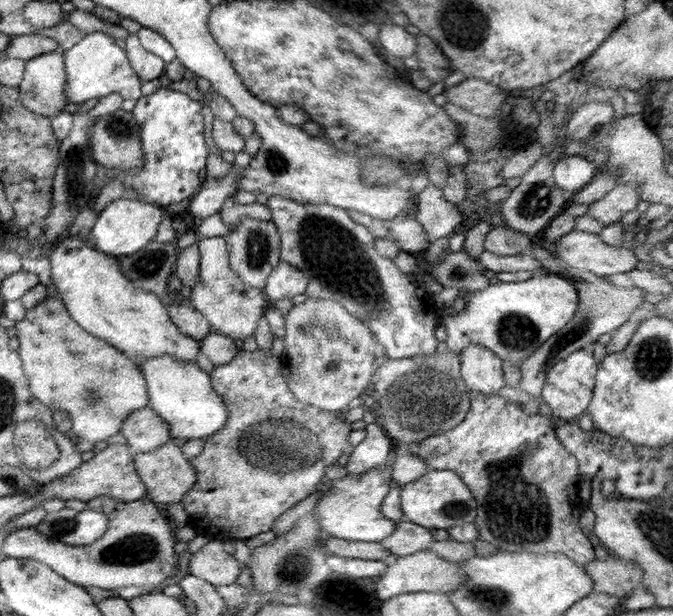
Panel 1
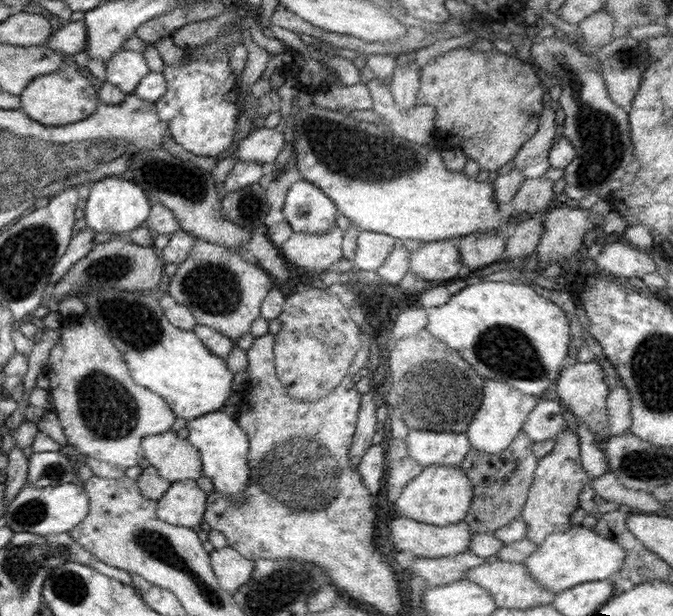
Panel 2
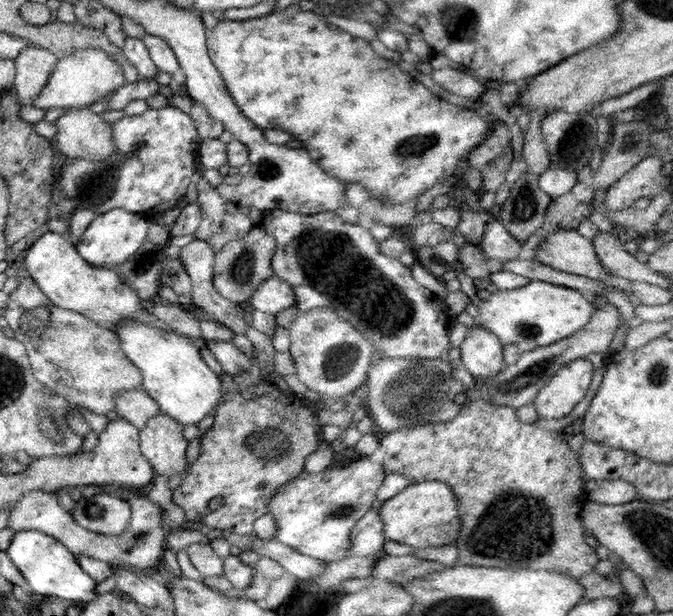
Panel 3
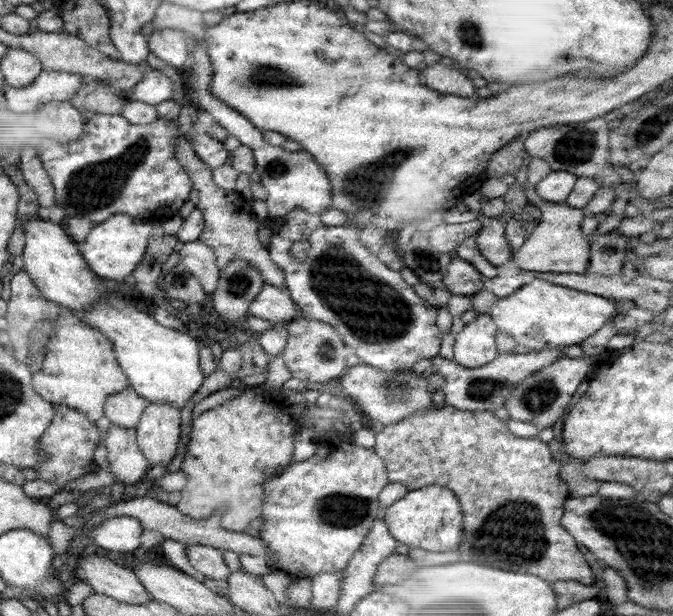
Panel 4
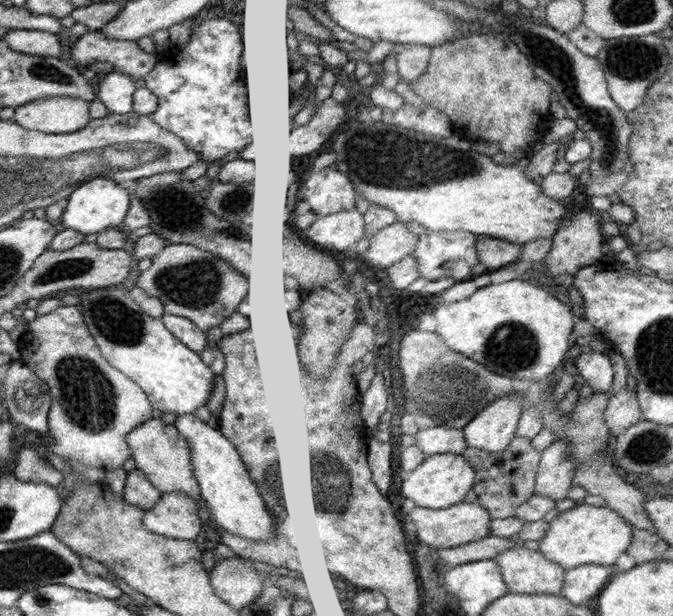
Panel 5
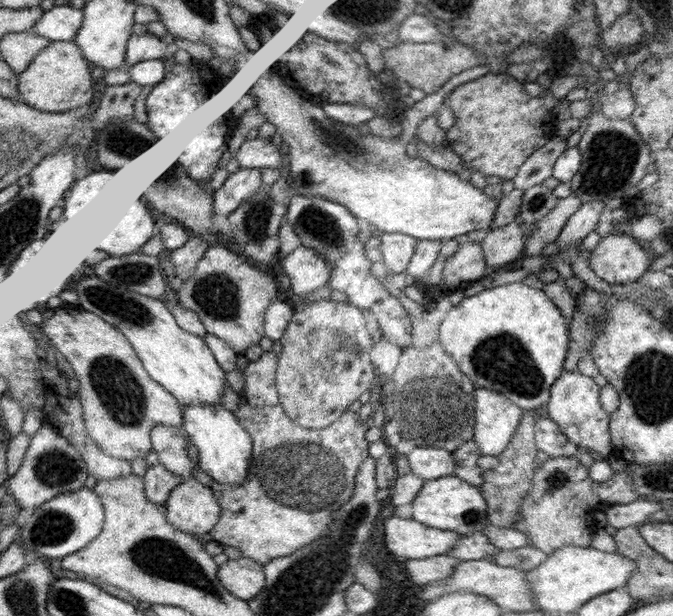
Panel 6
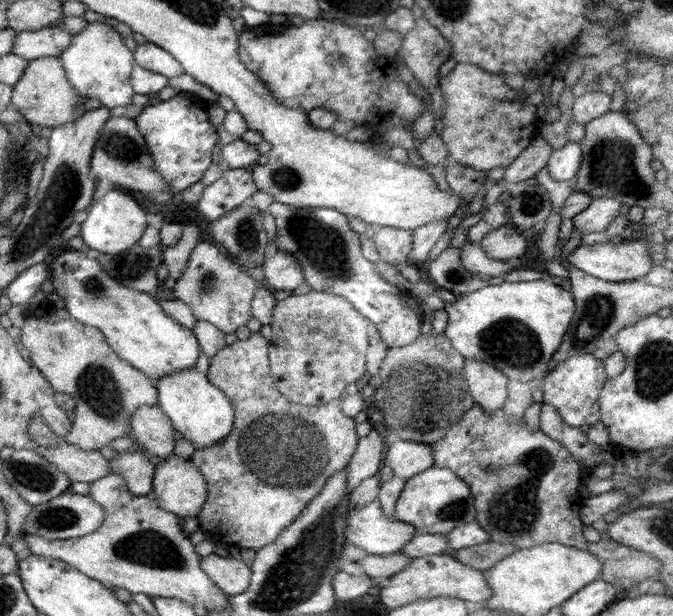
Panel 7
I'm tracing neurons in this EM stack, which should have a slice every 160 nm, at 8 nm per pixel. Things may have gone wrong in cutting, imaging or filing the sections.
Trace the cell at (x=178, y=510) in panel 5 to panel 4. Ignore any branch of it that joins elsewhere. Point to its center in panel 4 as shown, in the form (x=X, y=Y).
(x=158, y=433)

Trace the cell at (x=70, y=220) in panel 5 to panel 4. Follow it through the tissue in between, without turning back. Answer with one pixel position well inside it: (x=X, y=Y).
(x=112, y=250)

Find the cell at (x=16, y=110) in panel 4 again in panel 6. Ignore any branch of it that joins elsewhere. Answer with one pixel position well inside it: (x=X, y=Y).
(x=107, y=22)

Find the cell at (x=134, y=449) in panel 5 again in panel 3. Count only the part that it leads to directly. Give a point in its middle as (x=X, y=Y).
(x=133, y=406)

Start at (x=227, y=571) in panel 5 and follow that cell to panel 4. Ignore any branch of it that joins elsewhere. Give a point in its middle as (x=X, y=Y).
(x=208, y=561)

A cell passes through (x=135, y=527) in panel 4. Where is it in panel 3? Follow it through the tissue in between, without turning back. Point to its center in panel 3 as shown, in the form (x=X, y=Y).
(x=104, y=514)

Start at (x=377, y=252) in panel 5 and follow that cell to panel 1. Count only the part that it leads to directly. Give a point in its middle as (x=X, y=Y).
(x=410, y=236)

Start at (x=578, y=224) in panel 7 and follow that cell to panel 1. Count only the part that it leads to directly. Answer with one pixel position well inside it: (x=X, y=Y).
(x=609, y=210)

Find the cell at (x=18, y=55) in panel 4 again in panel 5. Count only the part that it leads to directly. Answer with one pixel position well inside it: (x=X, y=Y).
(x=56, y=115)

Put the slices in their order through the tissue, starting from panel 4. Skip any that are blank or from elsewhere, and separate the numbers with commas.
4, 3, 1, 7, 6, 2, 5

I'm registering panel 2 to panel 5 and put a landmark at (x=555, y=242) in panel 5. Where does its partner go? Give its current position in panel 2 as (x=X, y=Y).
(x=530, y=247)

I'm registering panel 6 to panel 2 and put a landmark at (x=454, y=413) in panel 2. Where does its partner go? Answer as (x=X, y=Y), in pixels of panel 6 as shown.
(x=452, y=428)

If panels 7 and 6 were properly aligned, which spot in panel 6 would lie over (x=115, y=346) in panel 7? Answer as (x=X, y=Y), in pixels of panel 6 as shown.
(x=130, y=344)

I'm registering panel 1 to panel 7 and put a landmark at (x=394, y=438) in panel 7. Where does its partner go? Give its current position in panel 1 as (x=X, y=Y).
(x=402, y=440)

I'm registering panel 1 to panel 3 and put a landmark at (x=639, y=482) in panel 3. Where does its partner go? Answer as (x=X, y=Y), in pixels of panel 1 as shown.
(x=630, y=478)

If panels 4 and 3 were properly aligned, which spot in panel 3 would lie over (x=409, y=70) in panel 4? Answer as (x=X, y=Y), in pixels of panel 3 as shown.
(x=407, y=73)

